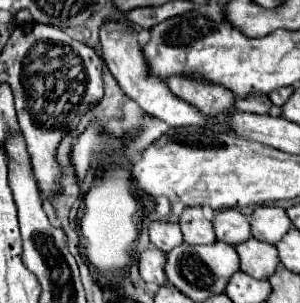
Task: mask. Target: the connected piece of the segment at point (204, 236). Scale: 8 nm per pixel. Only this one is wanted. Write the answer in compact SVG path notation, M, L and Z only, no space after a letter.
M185 207L179 215L179 227L183 233L183 239L189 245L207 245L215 243L213 225L207 221L201 213L201 207Z

